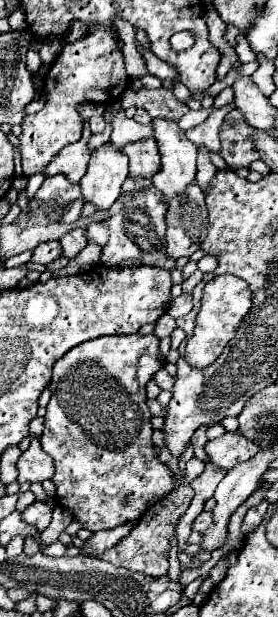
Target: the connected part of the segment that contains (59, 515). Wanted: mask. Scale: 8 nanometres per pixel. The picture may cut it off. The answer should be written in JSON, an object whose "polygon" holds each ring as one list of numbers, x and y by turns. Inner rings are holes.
{"polygon":[[55,506,53,508,53,520,51,520,51,524,47,526,47,530,41,532,41,544,49,546,51,542,57,542,59,534,71,524,71,520,73,520,73,516,71,516,71,512,67,508]]}

